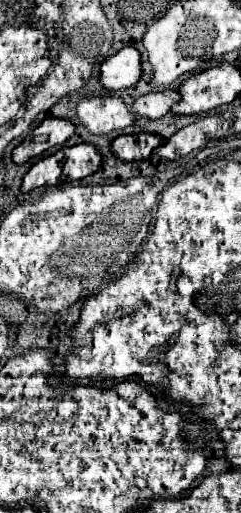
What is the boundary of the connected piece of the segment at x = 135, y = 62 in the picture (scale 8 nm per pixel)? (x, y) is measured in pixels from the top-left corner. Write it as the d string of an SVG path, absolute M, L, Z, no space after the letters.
M123 47L119 53L103 61L101 83L111 91L127 89L139 81L141 73L141 53L135 47Z

